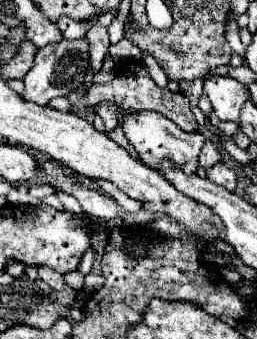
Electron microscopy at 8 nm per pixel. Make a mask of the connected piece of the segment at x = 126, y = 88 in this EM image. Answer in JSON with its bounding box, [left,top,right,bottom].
[87,61,197,131]

